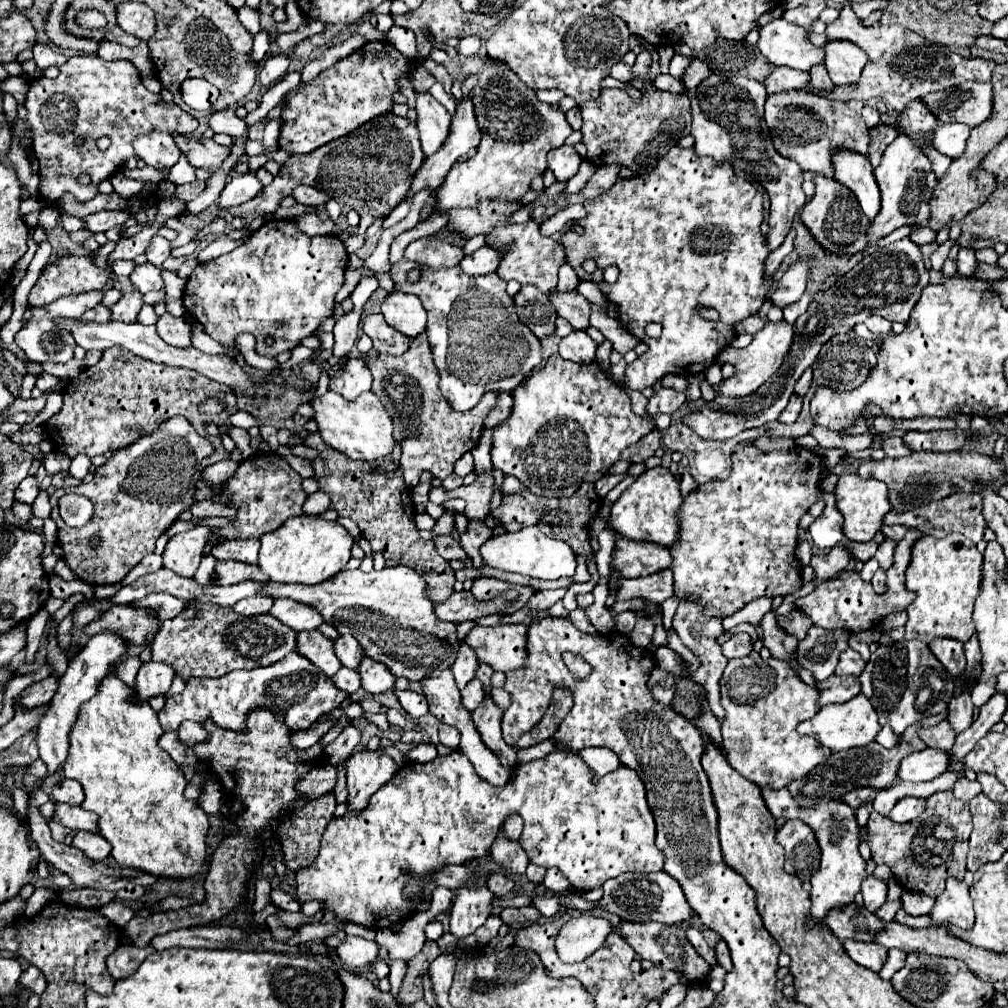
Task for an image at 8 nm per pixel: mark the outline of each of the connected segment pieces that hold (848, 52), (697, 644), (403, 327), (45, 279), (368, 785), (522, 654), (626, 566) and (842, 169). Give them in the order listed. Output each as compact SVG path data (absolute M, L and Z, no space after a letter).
M851 41L825 43L825 67L835 85L851 85L859 81L859 75L867 63L867 53Z
M681 601L679 607L677 607L677 613L673 617L673 629L677 631L679 639L683 641L683 645L699 659L699 669L693 673L693 681L703 685L705 693L707 693L707 703L711 707L711 711L715 713L715 717L719 721L723 721L725 713L723 713L723 707L719 703L719 679L721 679L721 673L727 665L727 659L723 657L721 653L721 645L717 645L717 637L723 633L723 625L721 625L721 619L719 617L707 617L703 615L703 609L691 601Z
M399 291L387 295L387 299L381 305L381 313L393 329L397 329L399 333L403 333L411 339L425 331L427 313L425 313L419 297L415 297L415 295L405 295Z
M63 257L63 259L57 259L55 263L49 263L43 269L41 277L37 279L37 283L33 285L33 289L29 293L29 303L35 307L45 307L63 295L75 295L75 293L83 293L83 291L103 289L109 277L113 277L111 267L99 269L89 257Z
M365 751L355 753L347 761L347 807L351 813L363 811L369 805L371 795L389 783L393 775L399 771L399 765L379 753L379 751Z
M527 625L473 627L465 635L465 643L475 651L479 661L487 663L493 671L505 673L519 669L527 657Z
M619 537L611 555L611 569L619 571L621 577L643 577L657 573L661 569L667 569L671 565L671 553L669 549L657 545L657 543L639 543L639 541L629 541L625 537Z
M837 149L831 157L831 165L835 165L835 179L855 193L863 213L873 219L875 213L879 213L881 195L869 159L851 153L851 149Z

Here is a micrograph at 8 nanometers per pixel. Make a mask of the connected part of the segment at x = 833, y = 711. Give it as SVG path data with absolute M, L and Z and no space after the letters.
M857 695L847 703L821 707L813 719L799 723L797 731L803 735L815 735L819 743L831 751L843 751L843 749L853 749L853 747L863 747L863 745L873 743L875 735L881 731L881 725L877 723L877 713L871 701L867 701L867 697L863 695Z

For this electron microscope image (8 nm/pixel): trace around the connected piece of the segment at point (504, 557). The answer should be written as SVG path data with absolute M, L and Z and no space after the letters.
M525 527L517 533L503 533L491 537L483 547L481 555L489 567L497 567L503 571L529 575L535 579L561 579L561 577L573 577L577 561L575 553L565 541L551 539L543 535L537 527Z

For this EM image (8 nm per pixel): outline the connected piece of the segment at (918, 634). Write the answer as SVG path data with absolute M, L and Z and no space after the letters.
M951 533L951 543L947 539L937 541L933 537L921 537L913 547L911 563L905 573L907 591L915 593L915 601L907 607L909 621L905 625L903 641L917 639L931 643L939 637L957 639L961 643L969 641L975 631L971 615L981 583L981 563L983 555L959 533Z

